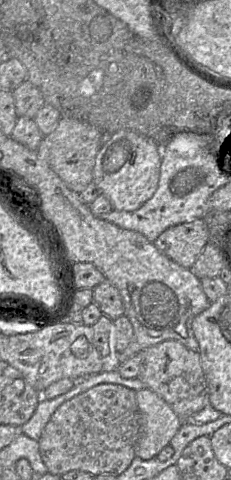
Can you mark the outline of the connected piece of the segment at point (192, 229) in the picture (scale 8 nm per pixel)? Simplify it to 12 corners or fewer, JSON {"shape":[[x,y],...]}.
{"shape":[[200,218],[169,227],[153,244],[191,268],[208,242]]}

